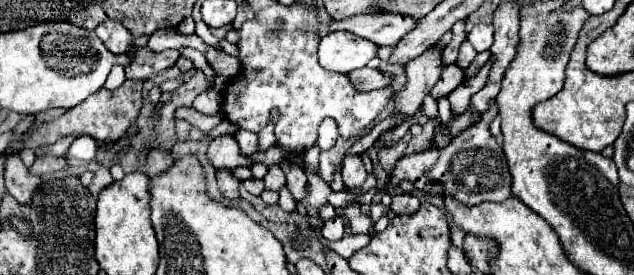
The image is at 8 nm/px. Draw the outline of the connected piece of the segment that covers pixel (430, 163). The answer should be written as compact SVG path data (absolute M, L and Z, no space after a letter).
M491 101L491 109L487 109L475 125L469 125L453 143L445 149L427 149L423 153L405 155L399 159L397 167L389 177L389 185L397 187L401 181L411 181L417 189L425 189L425 183L439 181L445 187L445 195L453 195L457 201L465 205L479 205L483 201L505 201L511 197L511 175L507 169L507 161L503 149L497 145L495 137L489 131L491 121L499 113L497 101Z

